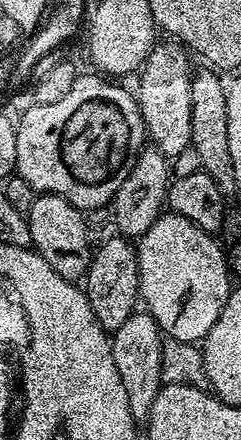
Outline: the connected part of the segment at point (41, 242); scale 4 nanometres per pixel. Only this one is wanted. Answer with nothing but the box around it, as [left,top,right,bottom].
[26,194,94,281]

